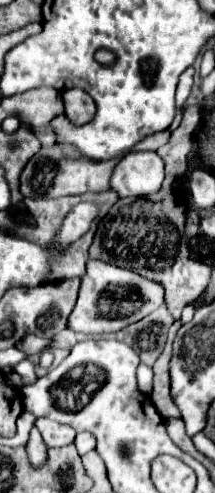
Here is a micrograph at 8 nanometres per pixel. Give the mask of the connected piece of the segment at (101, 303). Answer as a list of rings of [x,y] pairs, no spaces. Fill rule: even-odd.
[[[88,260],[86,274],[82,276],[80,296],[74,312],[68,318],[68,328],[84,334],[104,334],[118,332],[164,304],[164,288],[162,284],[142,278],[132,270],[122,270],[114,264],[102,260]]]

